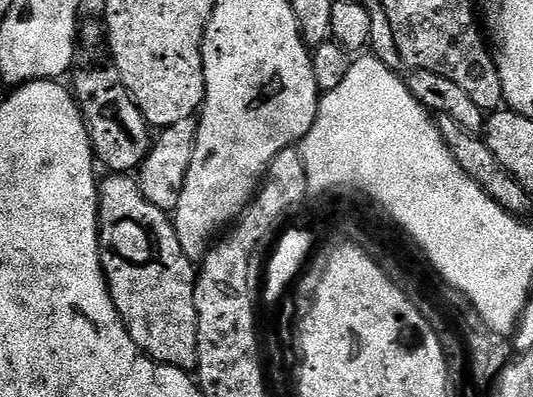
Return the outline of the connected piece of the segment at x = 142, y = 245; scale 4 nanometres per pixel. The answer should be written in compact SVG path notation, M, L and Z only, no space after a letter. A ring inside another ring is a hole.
M109 174L99 184L99 227L101 229L101 269L105 271L105 281L109 283L109 293L123 318L126 330L136 342L137 347L151 360L159 364L169 364L172 368L193 370L197 367L197 311L195 310L195 264L194 261L183 254L183 246L179 246L177 231L173 228L172 219L159 206L147 200L143 194L140 183L129 174Z

